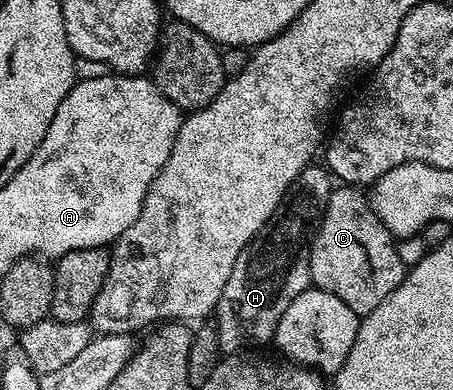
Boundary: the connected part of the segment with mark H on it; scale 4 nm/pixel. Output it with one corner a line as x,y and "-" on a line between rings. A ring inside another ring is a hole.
311,164
302,171
302,175
293,182
282,197
282,203
274,209
274,214
264,224
264,228
236,256
236,268
232,268
232,276
228,276
228,284
224,284
224,292
218,301
216,311
216,327
219,336
219,348
226,356
239,353
241,346
249,342
267,342
273,339
280,316
288,312
288,304
300,296
311,285
310,281
310,243
322,223
326,205
330,199
332,178
325,165

